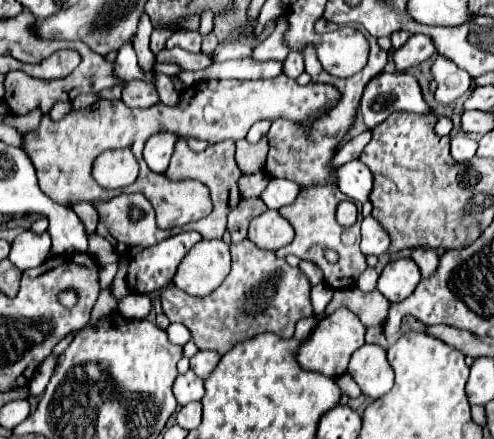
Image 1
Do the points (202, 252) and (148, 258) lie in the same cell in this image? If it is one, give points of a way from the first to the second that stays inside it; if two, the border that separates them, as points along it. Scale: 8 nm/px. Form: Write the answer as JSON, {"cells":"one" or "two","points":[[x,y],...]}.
{"cells":"two","points":[[172,283],[184,256],[188,254],[194,244],[197,244],[202,239]]}

